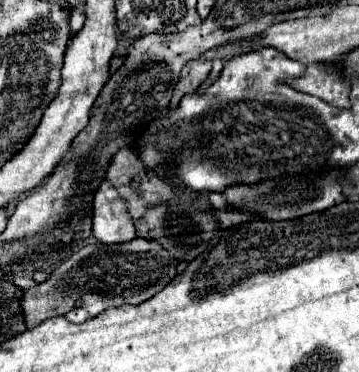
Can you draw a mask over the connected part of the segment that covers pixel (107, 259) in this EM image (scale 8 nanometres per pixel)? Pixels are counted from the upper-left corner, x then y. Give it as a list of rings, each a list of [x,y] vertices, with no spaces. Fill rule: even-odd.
[[[134,238],[122,244],[86,244],[64,260],[46,282],[36,288],[24,290],[22,310],[26,326],[34,328],[50,316],[62,316],[72,308],[84,308],[90,316],[104,312],[108,306],[140,304],[150,296],[158,294],[176,276],[178,260],[170,256],[156,240]]]

